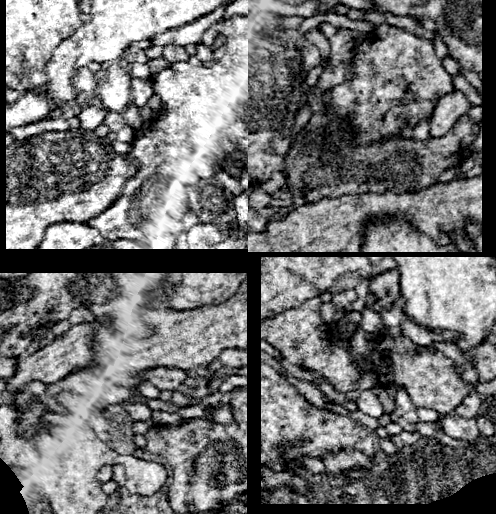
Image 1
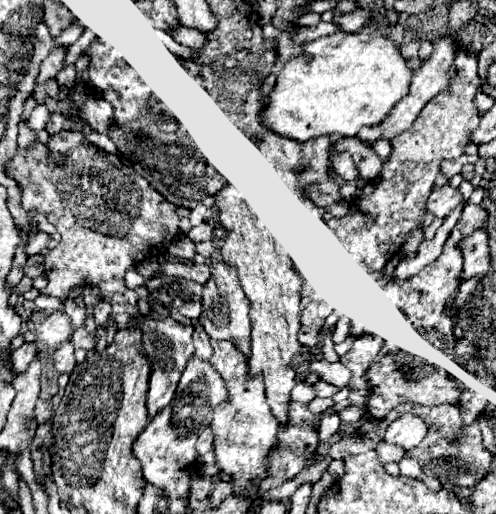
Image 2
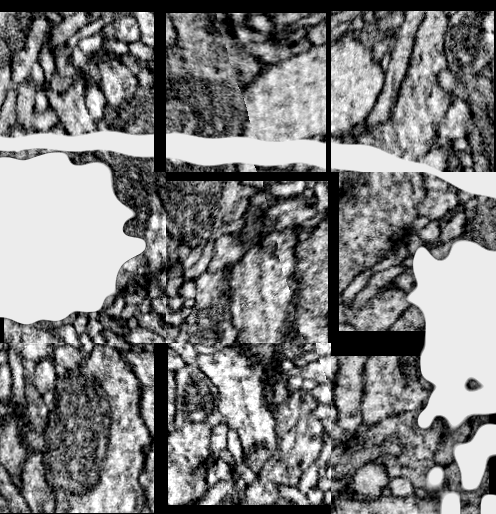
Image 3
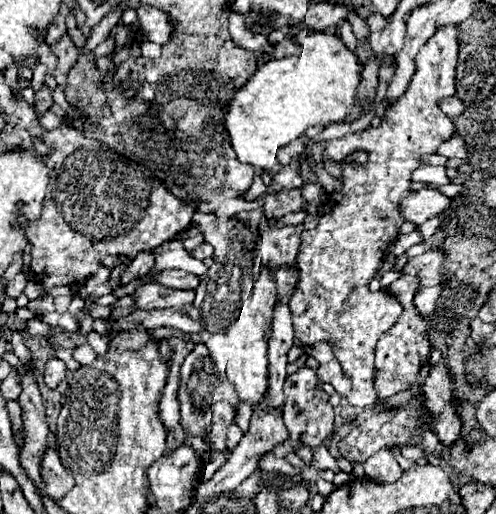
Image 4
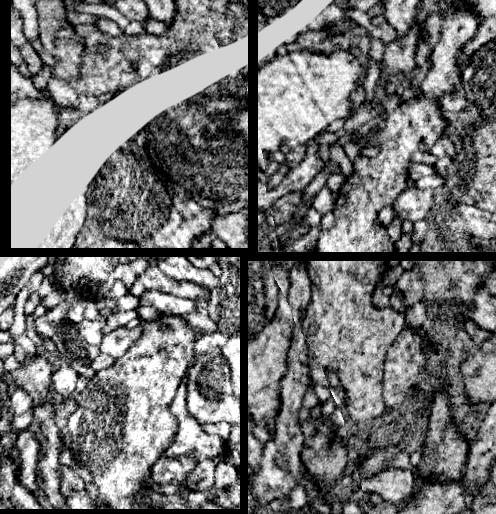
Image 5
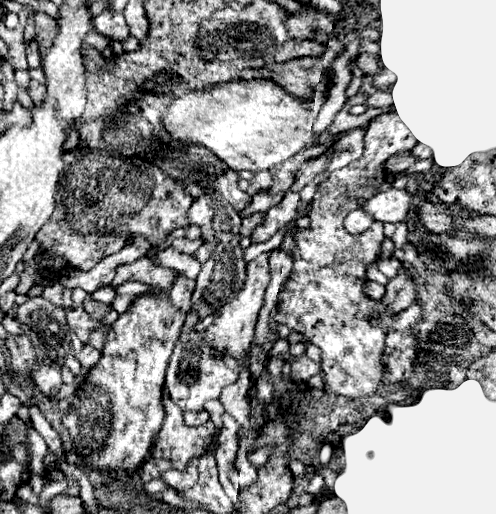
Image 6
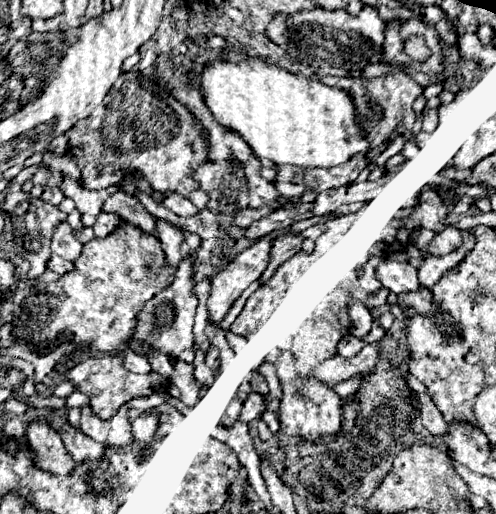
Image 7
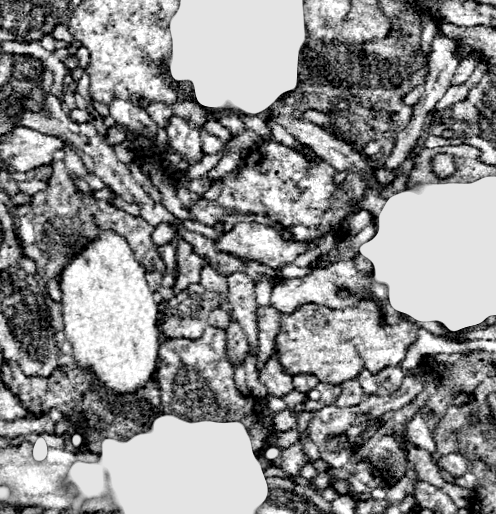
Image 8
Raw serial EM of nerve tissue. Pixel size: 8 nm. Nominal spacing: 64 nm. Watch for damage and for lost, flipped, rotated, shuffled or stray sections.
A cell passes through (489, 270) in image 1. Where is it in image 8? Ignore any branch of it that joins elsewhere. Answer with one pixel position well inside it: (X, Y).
(111, 317)

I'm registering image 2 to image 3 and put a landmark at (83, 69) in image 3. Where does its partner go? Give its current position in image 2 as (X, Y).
(85, 83)

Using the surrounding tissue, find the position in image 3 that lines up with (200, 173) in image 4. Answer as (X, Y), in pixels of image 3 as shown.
(193, 205)

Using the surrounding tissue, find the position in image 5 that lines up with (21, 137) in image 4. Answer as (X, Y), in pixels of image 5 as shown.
(19, 106)

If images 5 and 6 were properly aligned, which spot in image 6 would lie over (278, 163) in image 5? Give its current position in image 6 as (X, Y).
(253, 182)

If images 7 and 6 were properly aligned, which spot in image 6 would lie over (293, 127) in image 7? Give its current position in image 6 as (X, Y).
(236, 131)

